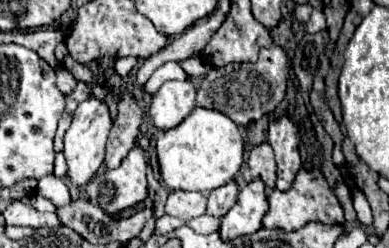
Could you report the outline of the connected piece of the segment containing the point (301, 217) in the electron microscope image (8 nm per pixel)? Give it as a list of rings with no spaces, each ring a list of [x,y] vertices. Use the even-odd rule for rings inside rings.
[[[299,170],[291,190],[269,192],[269,212],[263,218],[265,228],[279,228],[279,230],[299,230],[301,226],[309,222],[321,222],[321,224],[345,224],[341,204],[337,202],[333,190],[329,188],[325,176],[319,170]]]

